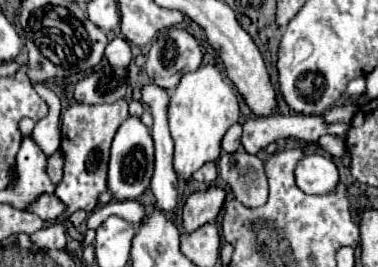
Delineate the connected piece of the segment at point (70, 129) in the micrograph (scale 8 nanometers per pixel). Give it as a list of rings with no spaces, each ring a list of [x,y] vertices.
[[[117,100],[111,104],[71,104],[61,118],[61,150],[63,150],[63,180],[57,184],[55,196],[65,204],[65,212],[43,230],[31,234],[31,242],[37,244],[41,250],[51,248],[65,248],[67,240],[67,224],[65,220],[75,210],[93,212],[99,200],[99,194],[107,190],[107,162],[111,140],[121,126],[121,122],[129,116],[127,102]]]

